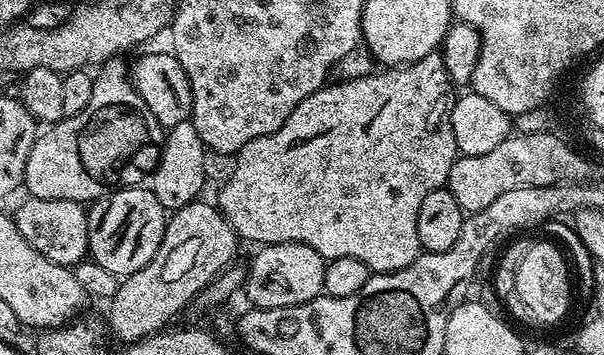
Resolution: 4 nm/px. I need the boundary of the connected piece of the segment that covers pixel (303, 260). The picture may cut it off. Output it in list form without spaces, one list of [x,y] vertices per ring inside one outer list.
[[[300,242],[268,244],[257,249],[250,272],[244,276],[244,293],[255,308],[275,308],[276,306],[296,306],[312,298],[323,295],[324,270],[328,261],[312,246]]]

